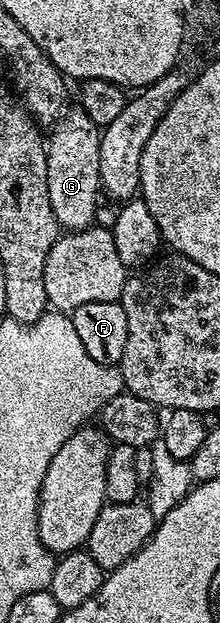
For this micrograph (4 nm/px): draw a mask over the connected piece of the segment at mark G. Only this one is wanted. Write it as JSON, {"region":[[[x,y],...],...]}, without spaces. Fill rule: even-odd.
{"region":[[[80,106],[68,108],[52,126],[46,140],[47,189],[51,211],[55,211],[58,226],[65,231],[88,229],[97,213],[97,195],[101,193],[99,179],[100,128]]]}

